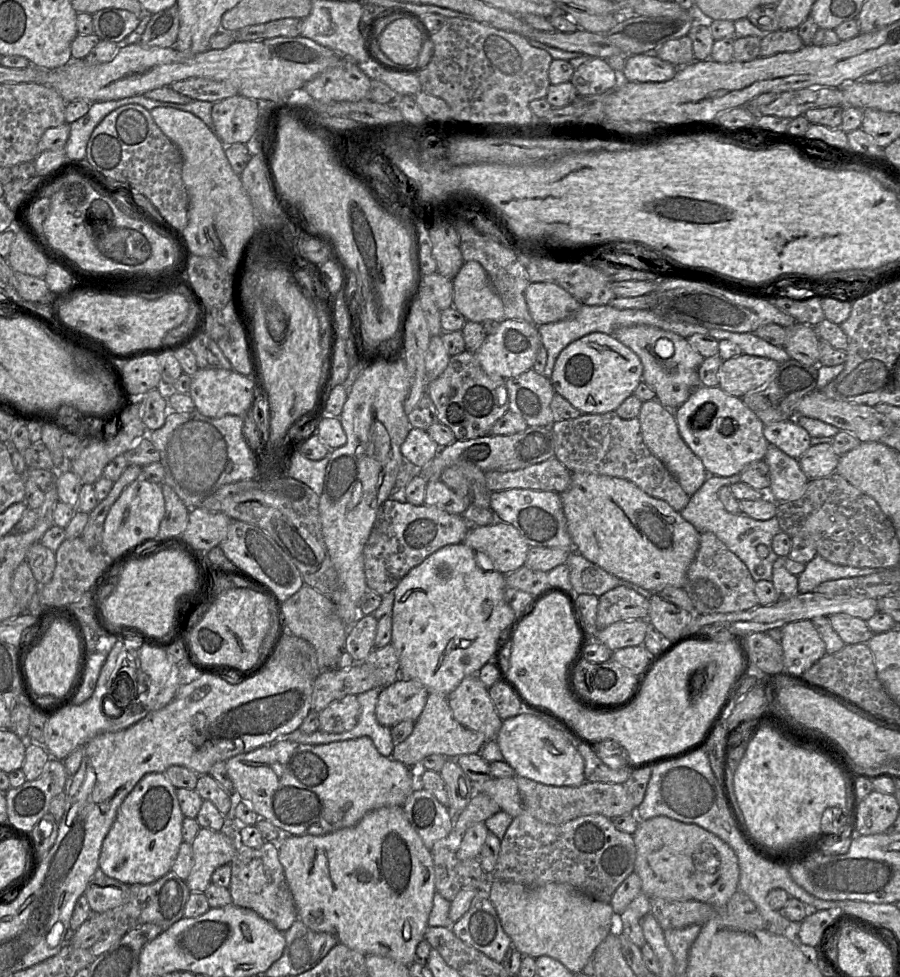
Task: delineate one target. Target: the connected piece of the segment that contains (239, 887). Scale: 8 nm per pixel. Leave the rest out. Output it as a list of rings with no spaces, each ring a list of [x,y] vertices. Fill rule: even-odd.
[[[265,841],[260,848],[254,849],[237,843],[237,853],[230,866],[232,875],[228,889],[232,904],[253,910],[277,930],[286,932],[298,918],[293,896],[279,861],[278,844]]]

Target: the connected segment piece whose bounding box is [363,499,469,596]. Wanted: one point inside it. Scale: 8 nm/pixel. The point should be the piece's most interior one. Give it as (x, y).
(403, 536)

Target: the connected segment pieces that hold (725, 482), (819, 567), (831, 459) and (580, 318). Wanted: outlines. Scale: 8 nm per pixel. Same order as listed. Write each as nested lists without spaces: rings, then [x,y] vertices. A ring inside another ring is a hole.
[[[739,474],[729,477],[708,475],[703,485],[690,496],[688,504],[679,513],[699,533],[713,533],[729,551],[735,554],[745,564],[755,582],[762,580],[771,581],[773,564],[778,558],[772,549],[772,539],[781,531],[778,520],[775,516],[769,520],[759,521],[744,514],[731,514],[727,512],[719,501],[717,492],[723,486],[730,486],[738,482],[740,482]],[[758,545],[765,545],[768,548],[768,555],[765,558],[757,555],[756,548]],[[758,565],[764,568],[764,573],[761,575],[756,573],[756,567]]]
[[[817,554],[805,564],[804,571],[797,576],[798,594],[814,592],[818,585],[826,581],[867,576],[878,571],[880,569],[835,565]]]
[[[831,443],[810,445],[798,459],[801,470],[809,480],[824,478],[833,474],[840,456],[837,455]]]
[[[582,304],[579,309],[570,317],[561,321],[539,325],[537,327],[541,338],[541,343],[547,352],[547,362],[543,375],[550,379],[555,362],[560,352],[575,340],[578,340],[579,338],[593,332],[601,332],[613,335],[618,328],[635,325],[655,326],[674,332],[684,338],[688,338],[693,334],[709,333],[709,329],[703,326],[694,325],[687,322],[673,322],[664,320],[649,309],[617,309],[608,304],[600,306],[589,306]]]

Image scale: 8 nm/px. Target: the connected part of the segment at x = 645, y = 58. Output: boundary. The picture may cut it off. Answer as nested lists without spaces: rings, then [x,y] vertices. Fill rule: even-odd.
[[[654,53],[628,55],[620,81],[665,82],[672,79],[678,68]]]

